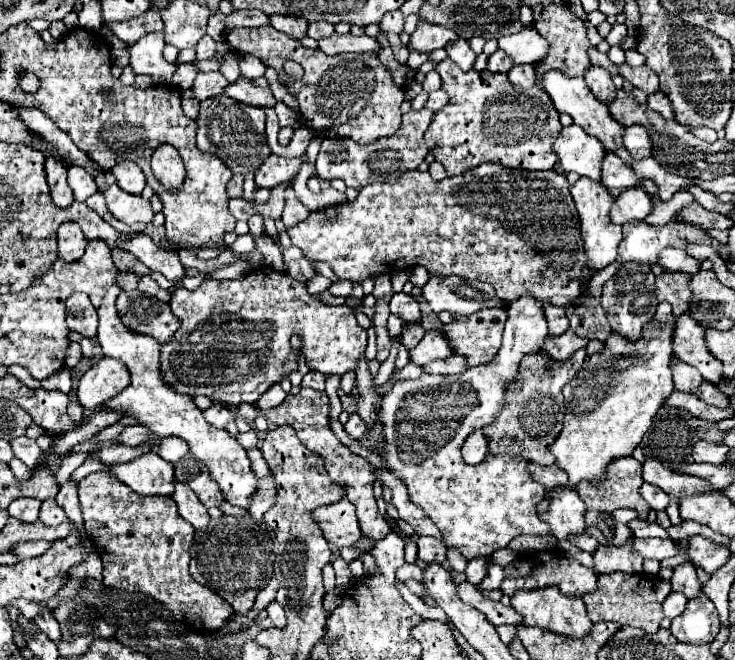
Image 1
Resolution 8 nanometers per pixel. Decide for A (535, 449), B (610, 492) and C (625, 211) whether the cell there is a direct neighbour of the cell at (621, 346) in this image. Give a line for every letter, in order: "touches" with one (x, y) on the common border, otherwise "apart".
A: touches (565, 410)
B: touches (604, 472)
C: apart

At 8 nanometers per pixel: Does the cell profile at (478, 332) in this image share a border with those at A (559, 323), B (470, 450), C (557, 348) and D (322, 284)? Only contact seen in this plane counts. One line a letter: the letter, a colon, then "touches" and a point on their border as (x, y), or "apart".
A: apart
B: apart
C: apart
D: apart

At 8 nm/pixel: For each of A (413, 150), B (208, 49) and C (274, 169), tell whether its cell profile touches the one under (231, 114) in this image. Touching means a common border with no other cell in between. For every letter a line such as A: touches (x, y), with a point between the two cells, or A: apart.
A: apart
B: apart
C: touches (261, 163)

